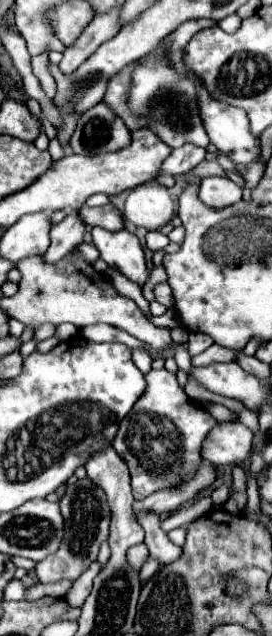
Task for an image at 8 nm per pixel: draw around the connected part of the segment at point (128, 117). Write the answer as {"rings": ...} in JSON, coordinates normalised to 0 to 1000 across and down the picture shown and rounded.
{"rings":[[[496,99],[467,102],[438,118],[423,118],[408,127],[401,127],[401,137],[393,137],[393,146],[379,153],[379,159],[401,162],[401,168],[415,168],[415,175],[430,175],[430,181],[445,181],[445,187],[460,190],[460,197],[474,200],[474,206],[496,206],[504,200],[533,200],[533,193],[518,193],[518,187],[489,184],[474,168],[460,165],[460,153],[467,153],[467,140],[474,140],[474,118],[489,112]]]}

